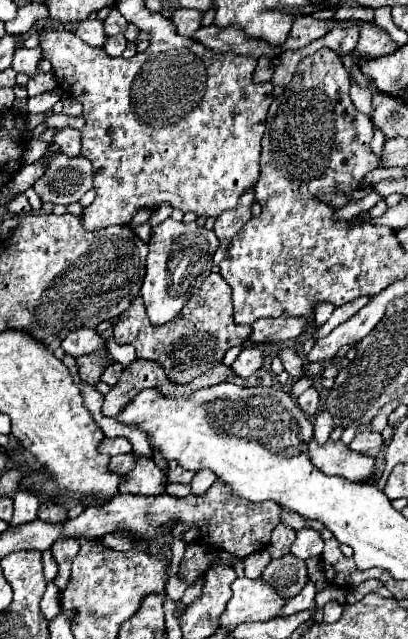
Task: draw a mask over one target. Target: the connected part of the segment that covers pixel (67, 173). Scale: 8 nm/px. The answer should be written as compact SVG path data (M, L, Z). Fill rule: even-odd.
M57 154L47 172L33 184L33 190L43 202L73 204L93 188L93 168L87 158L67 158Z

